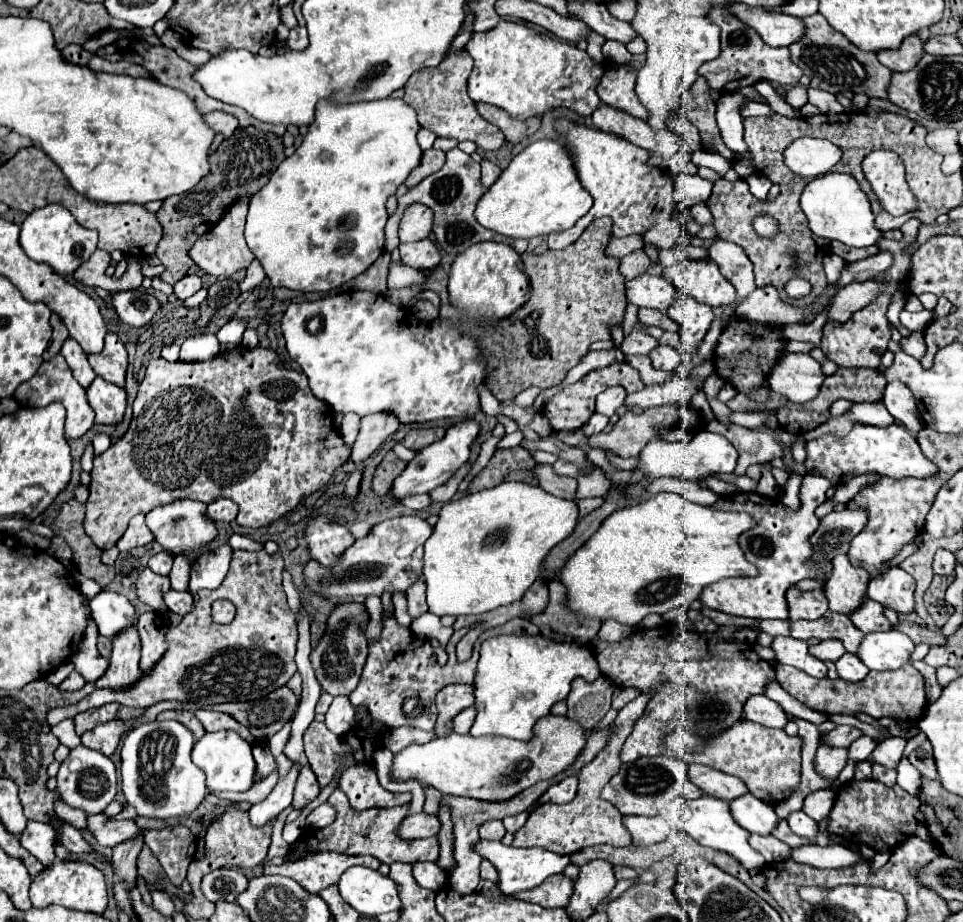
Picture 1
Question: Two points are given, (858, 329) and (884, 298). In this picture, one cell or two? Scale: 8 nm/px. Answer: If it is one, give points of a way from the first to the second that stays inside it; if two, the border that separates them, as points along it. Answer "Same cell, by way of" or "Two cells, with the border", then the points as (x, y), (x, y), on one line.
Same cell, by way of (874, 319)

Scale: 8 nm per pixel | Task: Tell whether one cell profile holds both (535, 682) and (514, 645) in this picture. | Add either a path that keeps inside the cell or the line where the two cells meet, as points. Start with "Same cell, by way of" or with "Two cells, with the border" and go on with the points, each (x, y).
Same cell, by way of (526, 664)

